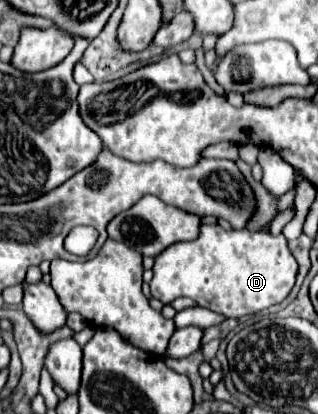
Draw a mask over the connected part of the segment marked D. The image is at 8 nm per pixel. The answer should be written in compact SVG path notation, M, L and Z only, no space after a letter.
M203 224L197 240L177 242L155 258L151 294L163 304L187 296L217 314L241 318L281 304L295 284L295 274L297 260L289 252L283 234L271 236L247 228L223 230L219 224Z

